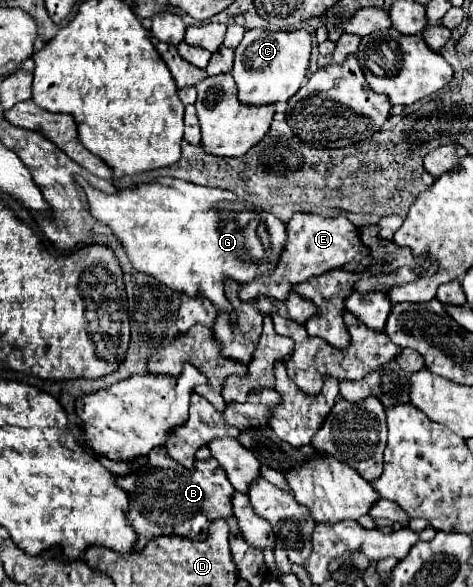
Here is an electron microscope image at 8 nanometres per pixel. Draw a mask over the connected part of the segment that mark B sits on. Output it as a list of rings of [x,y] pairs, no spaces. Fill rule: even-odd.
[[[154,449],[148,455],[148,471],[118,477],[118,485],[130,495],[128,519],[134,531],[138,533],[136,549],[142,549],[146,541],[158,535],[184,535],[190,539],[204,539],[208,535],[210,523],[216,519],[228,519],[232,535],[240,535],[230,505],[234,487],[230,485],[224,469],[214,459],[196,461],[196,471],[190,473],[188,469],[178,465],[178,461],[170,459],[170,455],[162,451],[158,453],[158,449]],[[140,497],[144,499],[144,503],[140,501]]]

